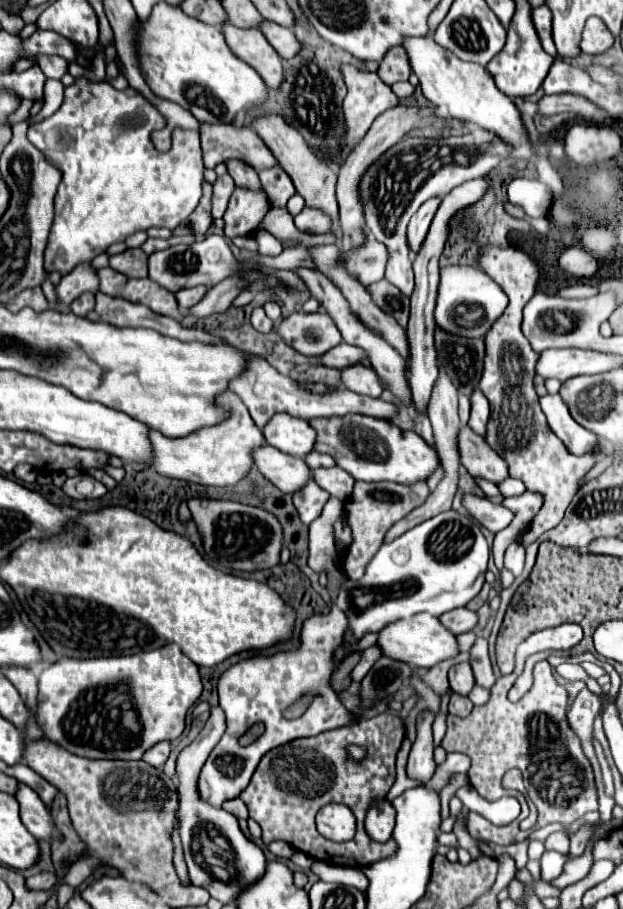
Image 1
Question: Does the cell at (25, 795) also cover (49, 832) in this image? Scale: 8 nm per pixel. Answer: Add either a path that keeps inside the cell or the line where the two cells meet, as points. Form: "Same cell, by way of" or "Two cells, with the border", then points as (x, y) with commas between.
Same cell, by way of (43, 814)

